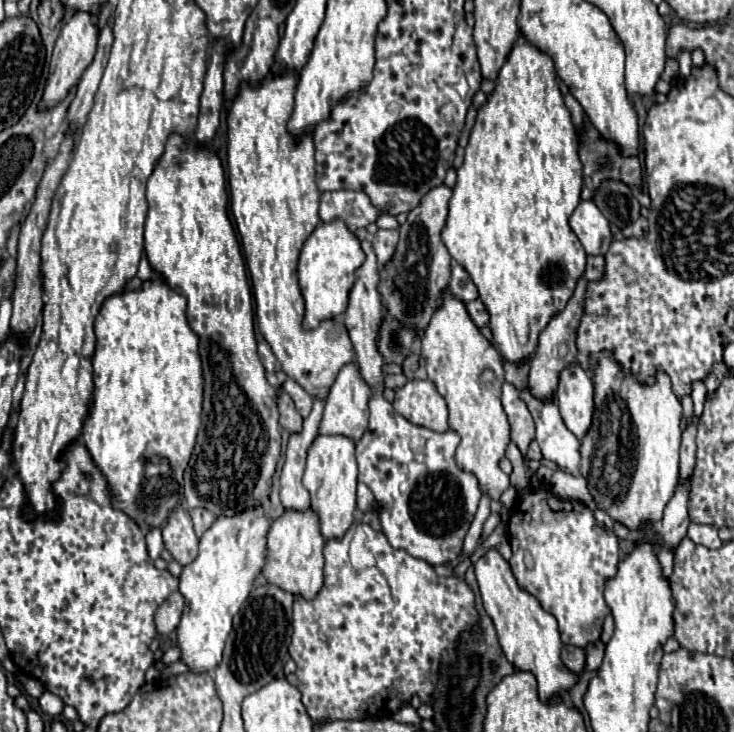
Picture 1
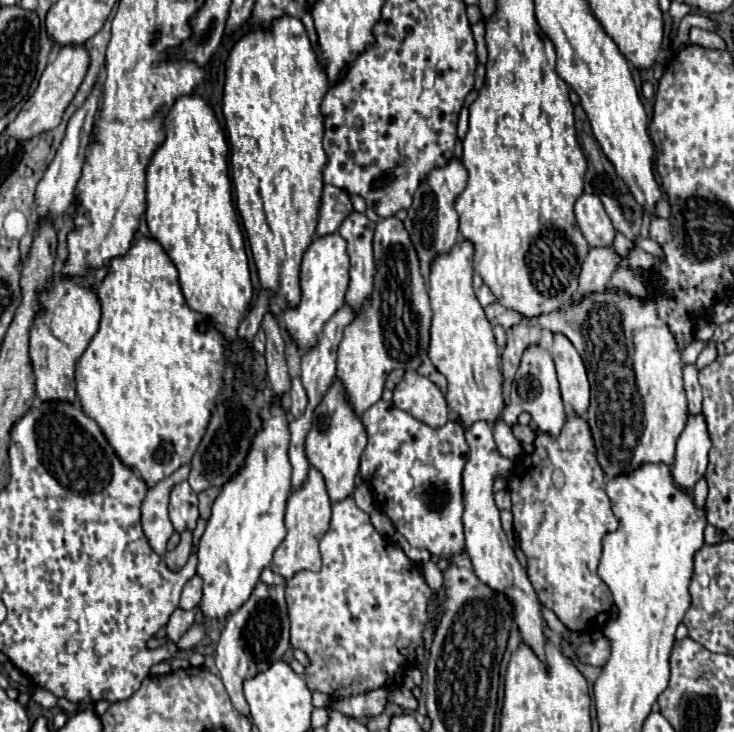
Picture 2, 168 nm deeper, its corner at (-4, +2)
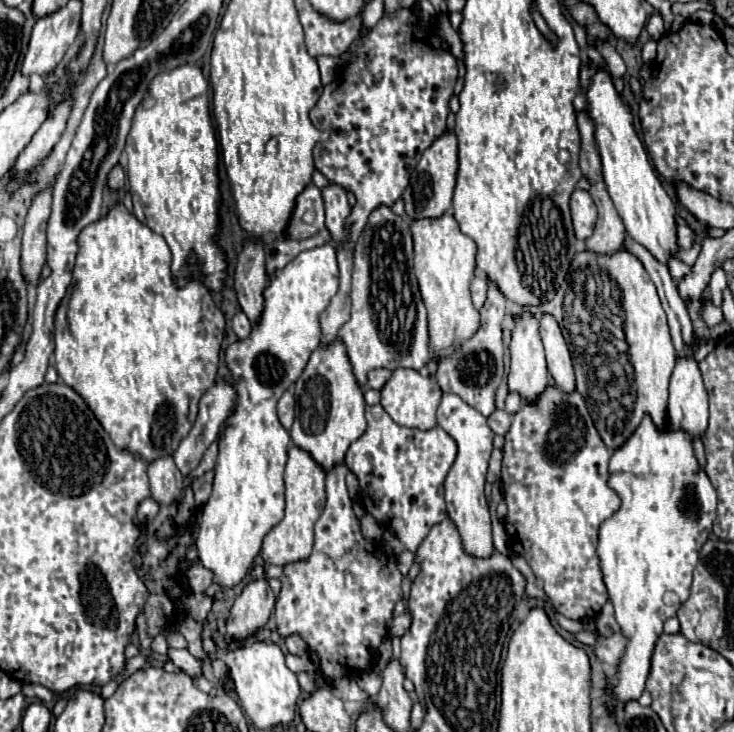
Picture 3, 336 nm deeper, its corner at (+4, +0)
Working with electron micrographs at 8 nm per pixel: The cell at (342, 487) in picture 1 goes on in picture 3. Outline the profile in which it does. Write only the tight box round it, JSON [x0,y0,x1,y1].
[290,340,366,472]

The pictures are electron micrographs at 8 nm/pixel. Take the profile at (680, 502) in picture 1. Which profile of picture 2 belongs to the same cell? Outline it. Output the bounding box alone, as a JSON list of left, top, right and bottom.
[674,414,712,488]

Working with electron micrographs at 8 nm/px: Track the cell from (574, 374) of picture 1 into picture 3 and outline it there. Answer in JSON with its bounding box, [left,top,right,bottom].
[540,316,576,394]

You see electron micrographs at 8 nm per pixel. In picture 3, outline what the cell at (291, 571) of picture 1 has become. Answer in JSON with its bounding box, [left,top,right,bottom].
[262,446,326,566]

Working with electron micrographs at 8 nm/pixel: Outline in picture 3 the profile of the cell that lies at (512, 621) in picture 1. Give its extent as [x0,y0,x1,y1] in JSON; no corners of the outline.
[438,392,496,558]

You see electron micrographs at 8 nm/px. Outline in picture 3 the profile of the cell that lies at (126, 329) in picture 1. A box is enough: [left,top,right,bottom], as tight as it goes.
[54,204,224,462]

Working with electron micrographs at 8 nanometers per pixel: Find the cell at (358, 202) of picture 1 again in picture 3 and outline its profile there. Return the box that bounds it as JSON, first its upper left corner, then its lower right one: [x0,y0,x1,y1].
[286,184,324,240]

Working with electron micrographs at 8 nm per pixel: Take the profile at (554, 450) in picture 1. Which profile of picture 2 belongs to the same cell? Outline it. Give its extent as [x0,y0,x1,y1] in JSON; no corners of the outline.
[502,344,566,436]

